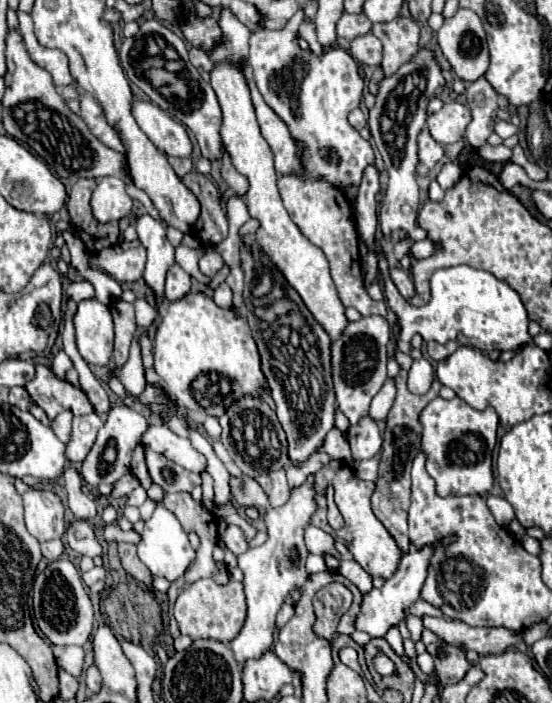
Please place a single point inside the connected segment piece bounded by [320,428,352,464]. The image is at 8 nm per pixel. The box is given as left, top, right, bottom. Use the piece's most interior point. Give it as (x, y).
(336, 445)

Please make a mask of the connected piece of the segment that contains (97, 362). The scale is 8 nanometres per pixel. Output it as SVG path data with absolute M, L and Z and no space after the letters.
M96 298L78 302L78 310L74 314L74 328L76 346L82 358L92 366L108 366L114 342L114 326L108 306L104 306Z

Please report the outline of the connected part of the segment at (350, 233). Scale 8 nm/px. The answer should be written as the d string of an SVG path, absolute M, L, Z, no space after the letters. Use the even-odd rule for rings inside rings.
M308 172L280 176L278 190L290 218L300 228L300 232L312 244L324 250L330 262L332 280L338 288L338 296L342 304L354 306L362 316L370 316L370 314L386 316L386 310L388 310L386 304L382 300L372 300L362 284L362 264L360 264L360 252L358 252L358 232L354 224L354 210L348 198L344 196L344 192L326 180L312 178Z

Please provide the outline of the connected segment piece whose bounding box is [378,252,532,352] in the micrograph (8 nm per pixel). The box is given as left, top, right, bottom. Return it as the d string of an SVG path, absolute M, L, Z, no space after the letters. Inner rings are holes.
M382 252L378 254L378 270L384 282L384 296L388 308L398 316L398 322L402 326L402 334L398 340L398 348L402 352L410 352L410 338L414 334L420 334L424 340L434 340L440 344L454 340L458 344L472 346L486 352L492 350L516 352L522 346L532 342L532 336L528 332L530 318L518 292L510 288L504 280L498 280L494 274L486 270L474 270L468 266L452 266L452 268L436 270L430 280L432 298L428 302L428 310L412 306L402 298L398 290L394 290L394 284L390 284L388 262L382 256Z

